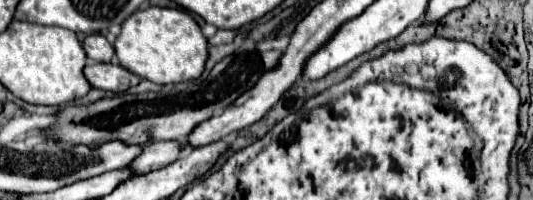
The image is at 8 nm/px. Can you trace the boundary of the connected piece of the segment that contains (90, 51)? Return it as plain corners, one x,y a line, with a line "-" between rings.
89,35
83,41
83,49
85,49
85,53
87,53
87,57
91,61
105,61
105,63
109,63
113,59
113,55
115,55
113,45
103,35

